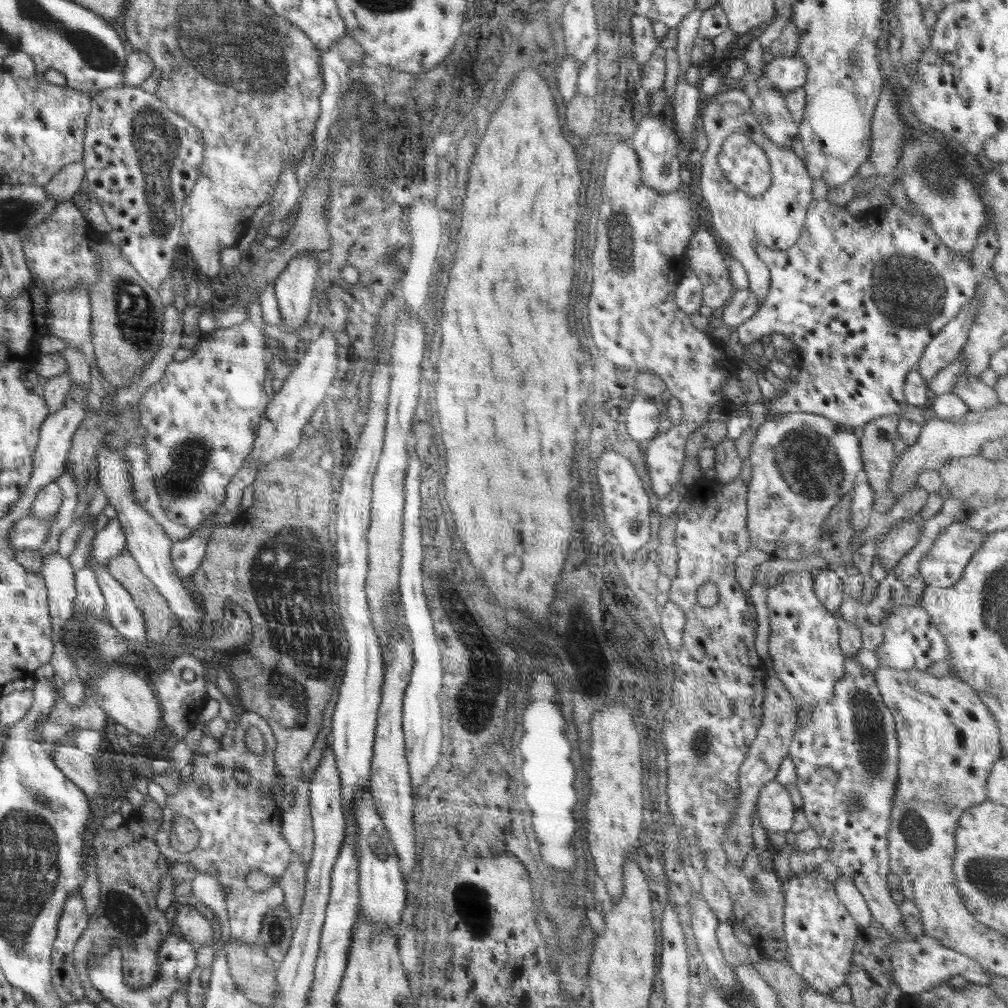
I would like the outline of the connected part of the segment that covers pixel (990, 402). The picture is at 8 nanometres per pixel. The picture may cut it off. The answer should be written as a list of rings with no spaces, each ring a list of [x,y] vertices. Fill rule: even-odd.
[[[958,378],[951,392],[968,405],[970,411],[984,412],[998,406],[998,396],[993,388],[982,383],[979,378]]]

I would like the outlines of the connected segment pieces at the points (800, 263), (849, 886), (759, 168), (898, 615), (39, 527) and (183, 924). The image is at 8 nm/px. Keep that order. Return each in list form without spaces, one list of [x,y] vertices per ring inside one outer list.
[[[827,199],[813,200],[808,207],[806,213],[806,221],[802,227],[801,235],[794,243],[794,246],[787,248],[785,251],[774,252],[773,249],[764,246],[762,243],[755,244],[755,251],[764,261],[764,264],[769,268],[771,274],[771,285],[769,292],[766,295],[764,303],[756,311],[756,314],[736,327],[738,338],[742,345],[750,344],[756,340],[777,332],[784,334],[788,340],[796,344],[800,350],[802,365],[799,366],[800,376],[812,376],[812,378],[820,378],[820,380],[802,380],[800,382],[792,382],[776,398],[766,402],[767,412],[772,414],[788,414],[788,413],[814,413],[820,416],[825,416],[834,423],[840,425],[844,429],[859,430],[866,425],[870,420],[878,419],[880,416],[898,415],[908,406],[904,397],[904,386],[906,376],[913,369],[917,369],[917,364],[924,354],[924,350],[930,344],[930,341],[953,319],[958,316],[958,313],[963,309],[966,303],[973,298],[975,288],[979,276],[988,272],[991,268],[991,260],[996,256],[998,250],[998,237],[994,230],[981,233],[978,237],[975,250],[972,252],[973,260],[970,257],[959,259],[957,253],[951,248],[948,248],[934,232],[927,218],[916,208],[911,206],[910,211],[904,211],[904,214],[898,216],[900,224],[894,224],[890,228],[866,228],[866,222],[858,222],[858,217],[852,216],[847,211],[846,207],[839,207],[830,203]]]
[[[839,876],[838,880],[833,884],[834,891],[838,895],[838,899],[842,902],[842,905],[846,907],[848,913],[852,915],[852,918],[856,921],[860,927],[866,927],[872,922],[872,917],[868,906],[864,898],[858,892],[858,888],[855,887],[848,876]]]
[[[741,132],[731,134],[718,153],[723,175],[744,194],[762,197],[770,186],[770,166],[765,152]]]
[[[921,598],[916,604],[898,604],[892,610],[887,610],[885,616],[880,615],[879,624],[884,627],[884,643],[874,650],[879,663],[883,667],[890,667],[907,671],[918,669],[926,671],[933,662],[949,658],[946,638],[942,637],[937,626],[930,620],[925,608],[921,605]]]
[[[28,514],[24,519],[18,520],[14,528],[10,530],[13,548],[16,550],[38,549],[46,541],[55,517],[56,514],[49,520],[39,520]]]
[[[187,904],[176,906],[174,922],[182,938],[202,945],[210,944],[213,935],[212,924],[197,910],[197,907]]]

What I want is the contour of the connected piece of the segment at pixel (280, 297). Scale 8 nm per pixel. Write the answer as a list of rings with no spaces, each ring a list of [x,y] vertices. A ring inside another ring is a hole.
[[[303,253],[292,257],[274,282],[281,327],[292,334],[298,333],[299,328],[307,322],[319,266],[322,264],[314,259],[314,255]]]

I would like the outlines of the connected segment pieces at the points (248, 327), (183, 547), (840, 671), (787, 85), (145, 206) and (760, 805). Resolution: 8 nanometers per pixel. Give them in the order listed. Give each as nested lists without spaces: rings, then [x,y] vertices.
[[[257,292],[257,294],[251,298],[251,302],[246,306],[247,319],[242,324],[231,326],[225,330],[216,330],[211,336],[202,339],[202,341],[199,341],[194,346],[195,351],[190,358],[183,362],[173,361],[171,364],[168,364],[161,381],[152,384],[152,388],[148,388],[148,392],[144,394],[143,400],[140,400],[138,406],[141,413],[140,425],[146,429],[146,437],[141,439],[141,446],[147,450],[148,456],[150,456],[147,461],[154,475],[156,492],[158,492],[158,496],[160,496],[160,508],[164,510],[166,518],[172,520],[172,522],[176,522],[176,524],[184,524],[184,526],[192,528],[208,519],[213,512],[217,512],[220,505],[225,502],[226,487],[230,484],[232,476],[243,466],[246,457],[252,450],[253,442],[260,429],[260,422],[265,414],[269,398],[264,390],[267,359],[264,328],[268,328],[268,325],[264,319],[262,319],[259,296],[260,293]]]
[[[214,525],[204,527],[190,537],[172,543],[172,564],[180,580],[192,576],[197,571],[198,565],[205,559],[205,550],[215,528]]]
[[[796,570],[782,576],[776,586],[768,588],[766,593],[769,618],[769,655],[772,657],[770,668],[778,675],[793,696],[798,711],[804,705],[815,706],[815,702],[827,701],[834,696],[834,684],[845,675],[845,656],[838,643],[840,634],[833,613],[824,608],[824,604],[815,593],[815,576],[812,571]]]
[[[776,57],[763,68],[761,85],[776,87],[781,93],[803,87],[807,81],[807,64],[794,57]]]
[[[120,84],[114,88],[107,88],[105,91],[99,92],[92,98],[92,110],[89,112],[88,124],[85,136],[85,153],[83,163],[85,166],[85,176],[88,180],[94,196],[98,204],[102,207],[104,214],[108,220],[108,224],[112,226],[111,232],[107,233],[107,238],[118,244],[124,257],[131,265],[140,273],[141,277],[151,286],[158,290],[166,277],[172,276],[173,259],[177,251],[181,248],[182,234],[181,228],[183,223],[182,207],[186,197],[192,192],[198,180],[201,164],[202,153],[204,153],[205,142],[201,132],[189,122],[182,118],[178,113],[170,110],[161,99],[155,94],[145,92],[140,86],[127,86]]]
[[[775,779],[761,788],[756,808],[767,836],[784,836],[792,830],[797,806],[794,806],[788,790]]]

